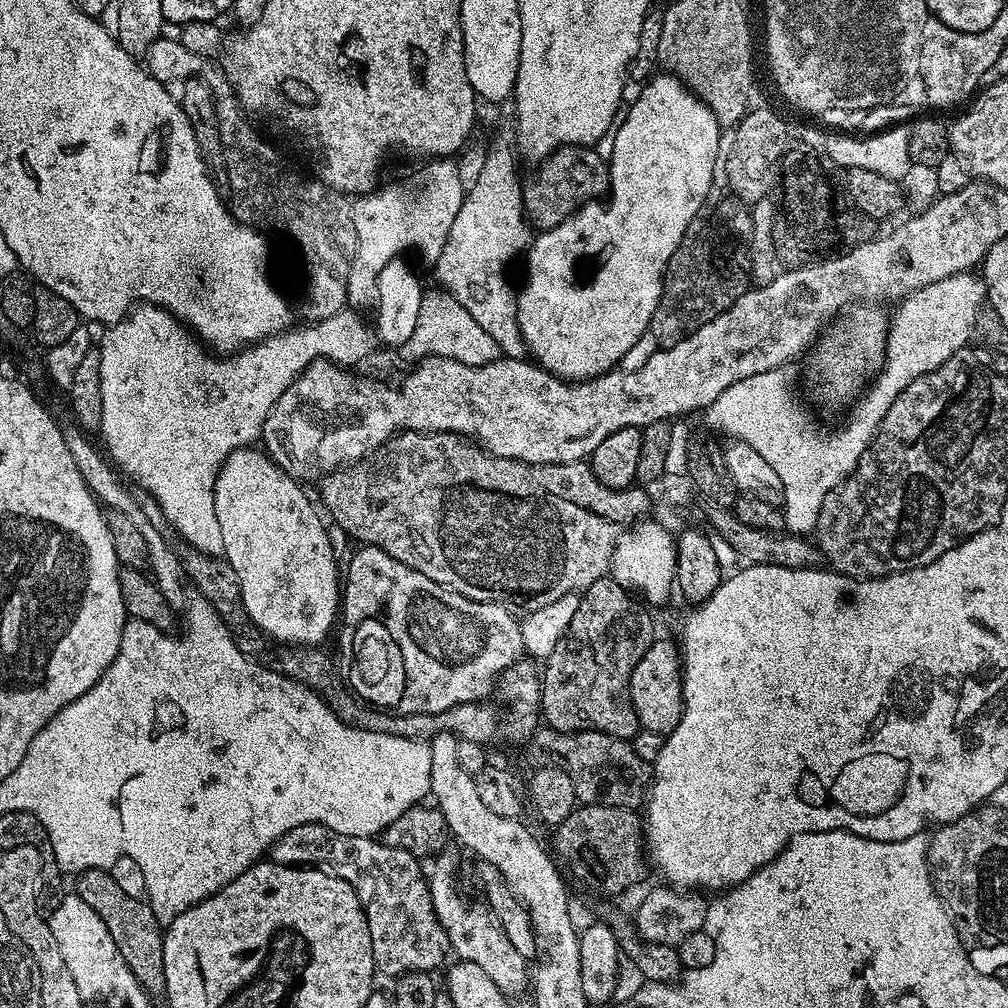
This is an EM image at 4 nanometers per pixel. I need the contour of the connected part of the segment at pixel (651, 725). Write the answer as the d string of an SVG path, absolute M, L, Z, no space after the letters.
M653 639L631 674L630 694L641 728L663 736L677 728L684 712L684 689L682 658L675 641Z

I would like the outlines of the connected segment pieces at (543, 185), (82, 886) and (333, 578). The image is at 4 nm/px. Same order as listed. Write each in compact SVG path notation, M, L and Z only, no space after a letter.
M568 144L565 148L555 148L535 168L536 173L529 180L523 181L522 191L527 219L536 230L558 226L563 220L573 216L579 208L599 201L610 188L605 157L588 146Z
M91 868L88 872L81 872L75 877L76 888L75 895L82 898L82 902L86 902L86 906L90 906L90 910L94 910L94 914L98 914L98 918L102 918L102 922L106 922L106 930L110 930L110 938L114 938L114 946L118 946L118 950L122 954L122 958L132 973L135 974L137 981L149 993L160 994L164 991L164 933L160 919L152 913L152 906L147 899L139 900L138 898L130 898L130 894L118 886L118 882L114 882L111 871Z
M249 446L249 447L246 447L246 448L237 448L237 449L236 449L236 451L234 451L234 452L232 452L232 453L230 453L230 454L229 454L229 456L227 456L227 457L226 457L226 459L224 459L224 465L222 465L222 466L221 466L221 467L220 467L220 473L219 473L219 474L218 474L218 475L216 475L216 486L215 486L215 492L214 492L214 514L218 514L218 530L222 530L222 546L223 546L223 547L224 547L224 550L223 550L223 553L222 553L222 556L223 556L223 559L225 559L225 560L227 560L227 561L228 561L228 564L229 564L229 565L230 565L230 566L234 566L234 574L238 574L238 582L239 582L239 583L240 583L240 587L239 587L239 589L238 589L238 598L239 598L239 600L241 600L241 602L243 602L243 603L244 603L244 614L245 614L245 617L247 617L247 619L248 619L248 620L249 620L249 621L251 621L251 623L252 623L252 620L253 620L253 622L254 622L254 623L256 623L256 624L257 624L257 626L256 626L256 625L255 625L255 627L256 627L256 628L257 628L257 629L259 629L259 631L260 631L260 632L261 632L261 633L263 633L263 632L262 632L262 631L264 631L264 632L265 632L265 634L266 634L266 635L268 635L268 636L273 636L273 638L274 638L274 639L276 639L276 640L273 640L273 641L276 641L276 642L279 642L279 643L280 643L280 644L281 644L281 645L284 645L284 646L320 646L320 645L323 645L323 644L324 644L324 643L325 643L325 642L324 642L324 641L323 641L323 640L324 640L324 639L326 639L326 638L327 638L327 636L328 636L328 631L330 631L330 630L331 630L331 628L332 628L332 627L334 627L334 626L335 626L335 624L336 624L336 620L337 620L337 624L338 624L338 613L339 613L339 612L340 612L340 611L341 611L341 608L342 608L342 574L341 574L341 571L340 571L340 573L339 573L339 572L338 572L338 571L337 571L337 570L336 570L336 552L335 552L335 550L334 550L334 549L332 549L332 540L331 540L331 538L330 538L330 537L328 537L328 528L329 528L329 525L328 525L328 524L327 524L327 523L325 523L325 524L326 524L326 525L324 525L324 524L323 524L323 522L322 522L322 521L320 521L320 516L321 516L321 513L320 513L320 512L319 512L319 511L318 511L318 508L317 508L317 505L316 505L316 504L315 504L315 503L314 503L314 500L313 500L313 504L314 504L314 505L312 505L312 500L311 500L311 498L310 498L310 497L308 497L308 496L307 496L307 494L306 494L306 493L304 493L304 492L303 492L303 490L302 490L302 489L300 489L300 488L303 488L303 487L302 487L302 484L301 484L301 481L299 481L299 480L295 480L295 478L293 478L293 477L292 477L292 476L288 476L288 475L287 475L287 474L286 474L286 473L284 473L284 471L283 471L283 470L282 470L282 469L281 469L281 468L280 468L280 467L279 467L279 466L277 466L277 464L276 464L276 463L275 463L275 462L274 462L274 461L273 461L273 460L272 460L272 459L271 459L271 458L270 458L270 457L268 457L268 454L267 454L267 452L265 452L265 451L263 451L263 450L261 450L261 449L260 449L260 448L259 448L259 447L256 447L256 446Z

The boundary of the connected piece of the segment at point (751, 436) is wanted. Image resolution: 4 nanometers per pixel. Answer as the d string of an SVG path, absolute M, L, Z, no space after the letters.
M972 270L942 278L940 282L930 282L930 286L903 297L899 301L900 309L890 320L884 365L870 387L847 409L848 421L837 428L828 429L819 424L811 410L792 393L792 376L787 367L754 374L754 378L742 378L742 382L726 386L706 409L707 427L713 433L724 431L725 437L750 442L750 446L778 470L784 487L785 529L793 534L811 533L826 494L848 479L858 458L862 458L876 436L876 429L882 426L882 418L886 418L886 410L890 410L894 398L918 377L938 370L946 358L971 341L968 339L976 328L976 311L985 300L983 279Z

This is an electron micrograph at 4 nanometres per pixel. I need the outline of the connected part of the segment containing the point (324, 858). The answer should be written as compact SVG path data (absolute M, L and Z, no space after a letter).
M303 824L290 830L270 849L270 860L274 864L290 864L293 866L311 866L321 872L350 882L350 886L358 894L360 904L364 907L366 922L372 939L372 953L376 963L376 971L381 977L399 978L406 972L431 973L440 963L445 963L444 955L449 955L448 934L441 926L440 919L432 905L432 890L429 881L424 880L424 872L420 869L421 861L406 850L392 848L371 836L351 836L338 834L338 830L327 828L325 824Z

